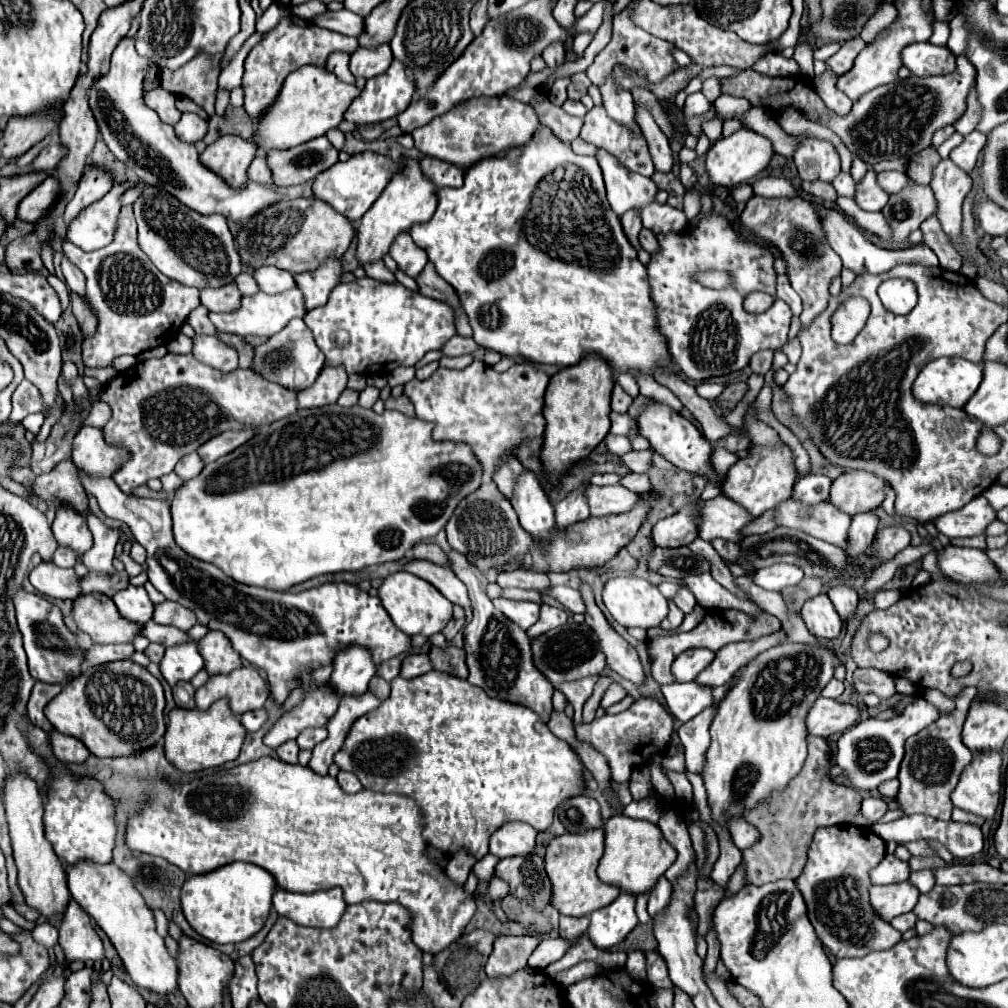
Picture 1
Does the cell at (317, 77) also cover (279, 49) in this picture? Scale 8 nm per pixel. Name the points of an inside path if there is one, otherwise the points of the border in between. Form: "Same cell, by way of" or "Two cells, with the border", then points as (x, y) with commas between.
Two cells, with the border (255, 123), (258, 123), (258, 118), (264, 113), (264, 110), (278, 97), (282, 84), (290, 72), (307, 65), (325, 68)

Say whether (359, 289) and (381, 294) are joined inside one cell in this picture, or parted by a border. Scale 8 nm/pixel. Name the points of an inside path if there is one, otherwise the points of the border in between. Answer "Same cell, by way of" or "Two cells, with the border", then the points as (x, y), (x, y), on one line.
Same cell, by way of (370, 296)

